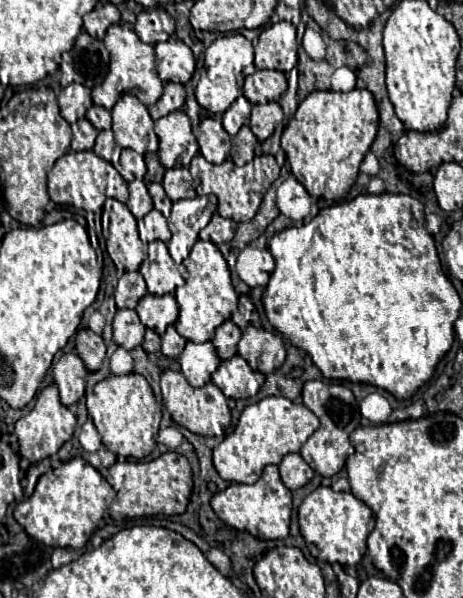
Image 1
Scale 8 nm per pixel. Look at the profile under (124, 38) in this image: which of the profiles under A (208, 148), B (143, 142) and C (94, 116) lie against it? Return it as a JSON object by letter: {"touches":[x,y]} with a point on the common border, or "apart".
{"A":"apart","B":{"touches":[134,96]},"C":{"touches":[101,106]}}

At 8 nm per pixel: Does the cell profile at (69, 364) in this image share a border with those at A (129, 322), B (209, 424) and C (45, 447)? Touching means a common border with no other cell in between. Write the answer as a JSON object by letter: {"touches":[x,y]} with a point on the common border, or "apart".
{"A":"apart","B":"apart","C":{"touches":[60,399]}}

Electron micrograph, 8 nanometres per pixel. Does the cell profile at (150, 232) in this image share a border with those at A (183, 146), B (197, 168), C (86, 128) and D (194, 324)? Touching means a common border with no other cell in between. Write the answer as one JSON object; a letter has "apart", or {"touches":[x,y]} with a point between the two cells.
{"A":"apart","B":"apart","C":"apart","D":"apart"}

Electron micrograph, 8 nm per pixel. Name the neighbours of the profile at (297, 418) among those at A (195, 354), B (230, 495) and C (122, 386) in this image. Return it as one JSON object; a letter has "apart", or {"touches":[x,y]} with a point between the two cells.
{"A":"apart","B":{"touches":[258,477]},"C":"apart"}

